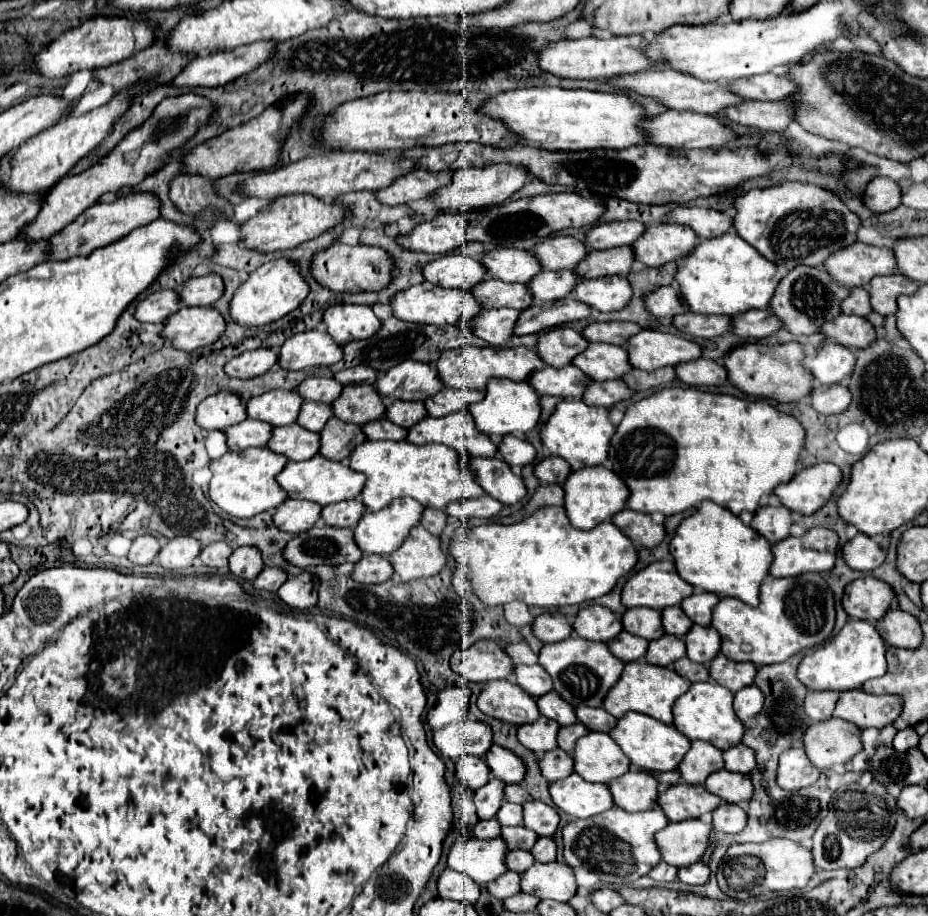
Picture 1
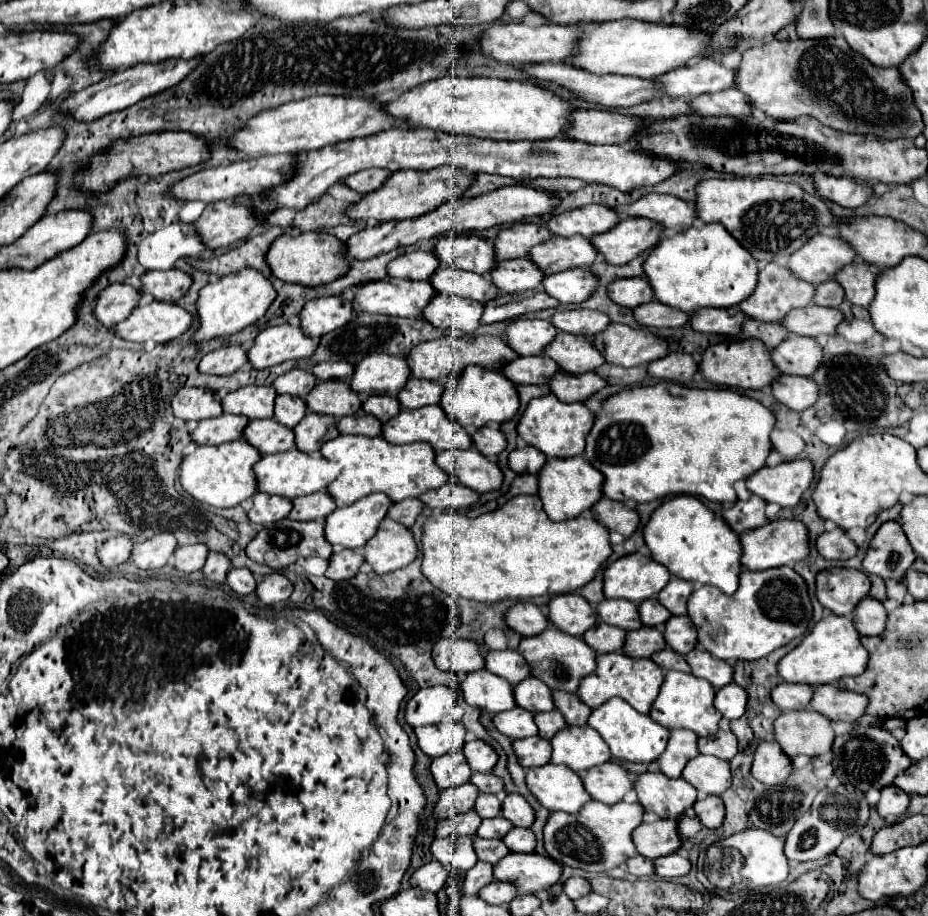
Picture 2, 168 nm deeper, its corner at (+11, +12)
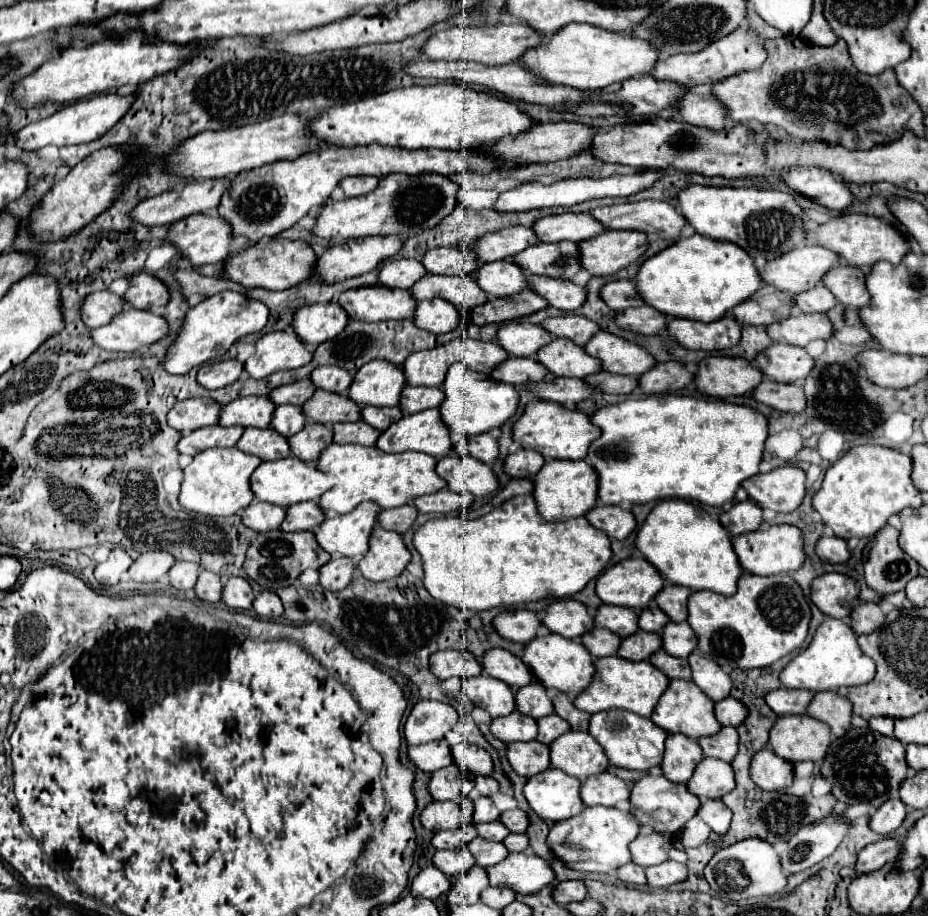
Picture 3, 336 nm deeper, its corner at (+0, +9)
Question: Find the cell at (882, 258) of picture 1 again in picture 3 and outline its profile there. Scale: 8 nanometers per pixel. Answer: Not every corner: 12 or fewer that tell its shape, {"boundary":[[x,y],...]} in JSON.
{"boundary":[[800,246],[766,262],[762,280],[786,294],[814,288],[840,258]]}

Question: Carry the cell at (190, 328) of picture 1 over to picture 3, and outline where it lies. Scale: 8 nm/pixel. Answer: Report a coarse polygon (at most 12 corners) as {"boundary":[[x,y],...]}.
{"boundary":[[124,308],[90,330],[96,346],[136,352],[168,334],[162,316]]}

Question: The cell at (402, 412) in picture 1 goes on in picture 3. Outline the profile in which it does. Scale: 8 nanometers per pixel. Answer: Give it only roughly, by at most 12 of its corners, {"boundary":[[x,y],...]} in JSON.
{"boundary":[[362,408],[362,420],[380,432],[402,418],[402,410]]}

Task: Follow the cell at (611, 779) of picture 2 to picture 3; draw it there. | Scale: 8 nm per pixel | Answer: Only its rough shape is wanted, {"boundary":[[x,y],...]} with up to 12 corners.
{"boundary":[[602,772],[582,782],[584,806],[616,806],[630,784]]}

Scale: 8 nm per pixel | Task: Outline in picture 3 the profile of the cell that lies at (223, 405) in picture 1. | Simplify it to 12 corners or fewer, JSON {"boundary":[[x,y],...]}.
{"boundary":[[210,398],[178,402],[168,426],[192,432],[212,426],[222,406]]}

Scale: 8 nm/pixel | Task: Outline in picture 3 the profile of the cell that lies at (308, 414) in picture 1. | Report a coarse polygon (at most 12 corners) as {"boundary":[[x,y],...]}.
{"boundary":[[278,406],[270,428],[290,438],[306,418],[298,406]]}

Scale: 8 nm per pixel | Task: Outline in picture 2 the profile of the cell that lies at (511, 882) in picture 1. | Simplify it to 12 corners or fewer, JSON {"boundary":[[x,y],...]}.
{"boundary":[[479,861],[465,873],[463,895],[477,895],[493,881],[493,865]]}

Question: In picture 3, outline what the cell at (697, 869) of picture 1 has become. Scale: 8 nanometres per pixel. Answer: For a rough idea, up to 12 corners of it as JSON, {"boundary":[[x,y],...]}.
{"boundary":[[668,862],[646,868],[646,884],[668,888],[686,880],[686,864]]}

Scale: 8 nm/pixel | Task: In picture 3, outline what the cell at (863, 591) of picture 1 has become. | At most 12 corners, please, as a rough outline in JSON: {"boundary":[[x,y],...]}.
{"boundary":[[822,574],[810,600],[826,616],[842,620],[858,602],[846,574]]}

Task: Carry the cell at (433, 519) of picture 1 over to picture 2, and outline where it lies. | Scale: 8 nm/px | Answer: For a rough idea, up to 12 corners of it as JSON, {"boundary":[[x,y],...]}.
{"boundary":[[403,499],[391,507],[389,517],[413,527],[425,505]]}

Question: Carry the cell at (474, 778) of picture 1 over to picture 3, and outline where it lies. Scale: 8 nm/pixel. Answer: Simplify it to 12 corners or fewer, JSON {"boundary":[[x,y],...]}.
{"boundary":[[454,762],[428,782],[434,802],[458,802],[474,788]]}

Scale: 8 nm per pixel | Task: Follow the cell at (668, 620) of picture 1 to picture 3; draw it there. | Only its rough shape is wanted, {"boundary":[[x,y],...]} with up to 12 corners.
{"boundary":[[654,604],[638,614],[638,628],[660,632],[670,620]]}

